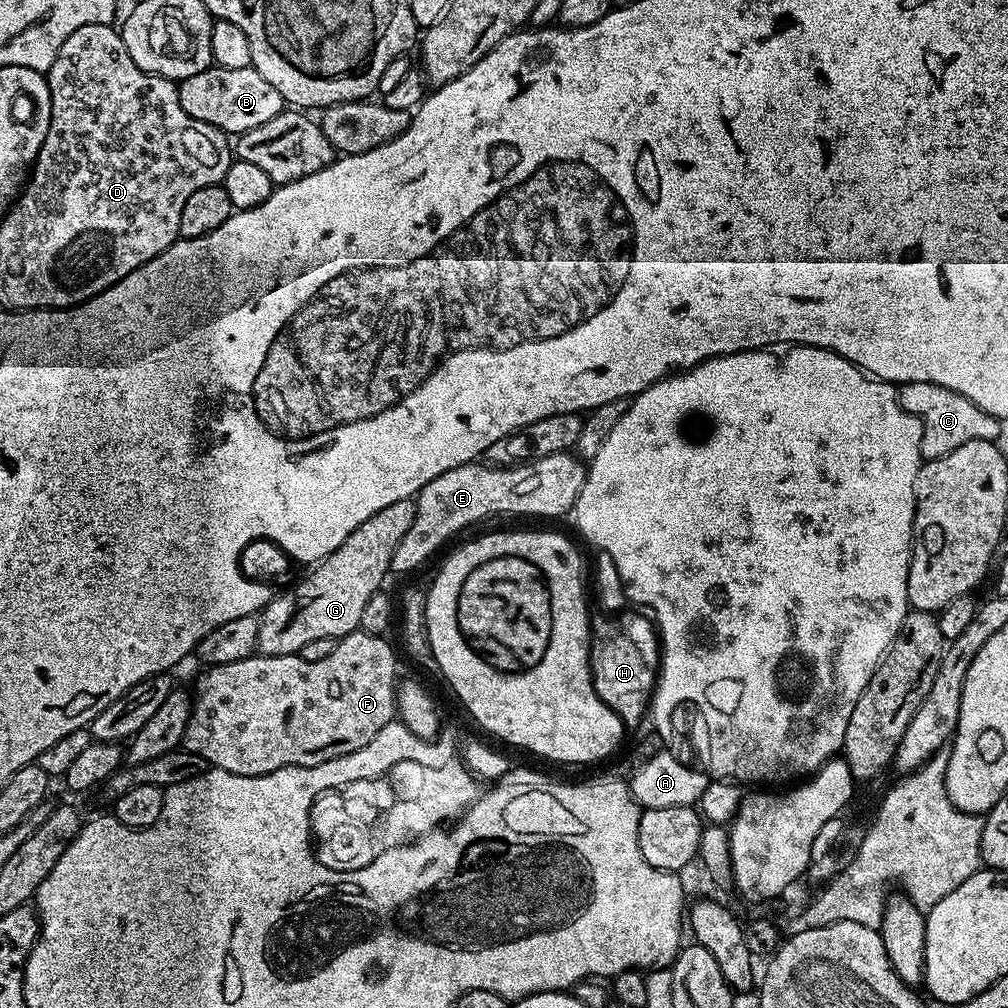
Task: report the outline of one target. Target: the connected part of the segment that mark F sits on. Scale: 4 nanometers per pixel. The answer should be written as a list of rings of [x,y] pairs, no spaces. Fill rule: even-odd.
[[[359,630],[339,637],[335,641],[333,649],[326,658],[318,662],[304,661],[299,654],[294,656],[262,656],[253,654],[244,660],[223,664],[209,671],[209,676],[200,684],[200,693],[194,696],[192,705],[192,717],[188,719],[188,725],[184,728],[182,748],[185,752],[193,752],[202,758],[206,758],[209,766],[221,768],[230,774],[242,774],[243,776],[261,776],[270,774],[279,768],[286,766],[314,766],[318,762],[330,762],[330,758],[338,758],[342,754],[350,754],[354,750],[362,750],[382,726],[393,723],[396,716],[396,652],[387,644],[384,636],[375,636],[369,632]]]

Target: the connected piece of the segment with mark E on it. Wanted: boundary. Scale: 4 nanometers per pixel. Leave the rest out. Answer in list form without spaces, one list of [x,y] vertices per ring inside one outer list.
[[[568,452],[550,454],[546,458],[514,464],[510,468],[497,468],[484,462],[473,462],[458,466],[454,470],[446,470],[446,474],[438,474],[438,478],[431,480],[415,497],[414,526],[410,526],[402,542],[398,542],[394,550],[391,571],[393,573],[414,571],[419,564],[426,563],[455,532],[460,532],[463,528],[494,515],[495,512],[513,512],[516,516],[564,516],[567,512],[569,515],[576,507],[585,475],[585,461]]]

